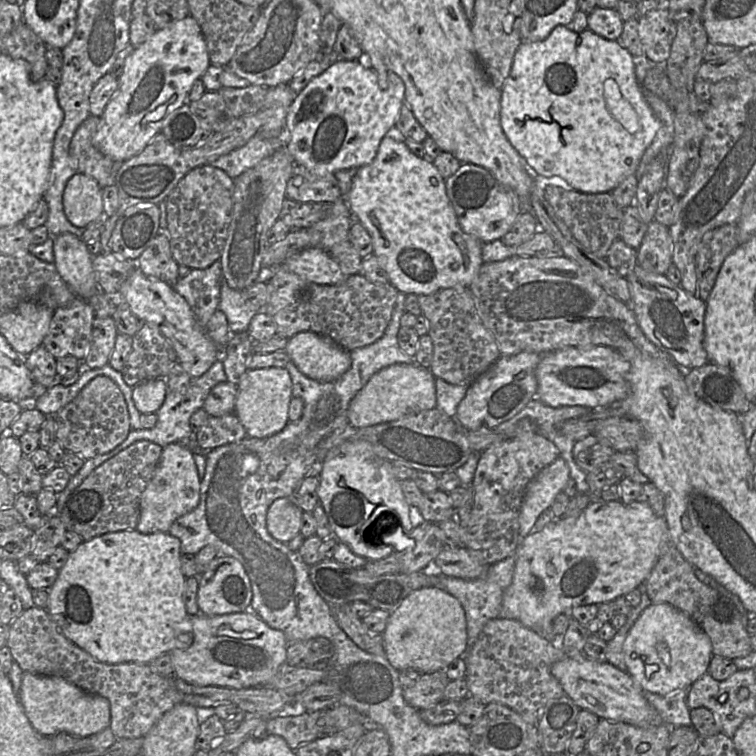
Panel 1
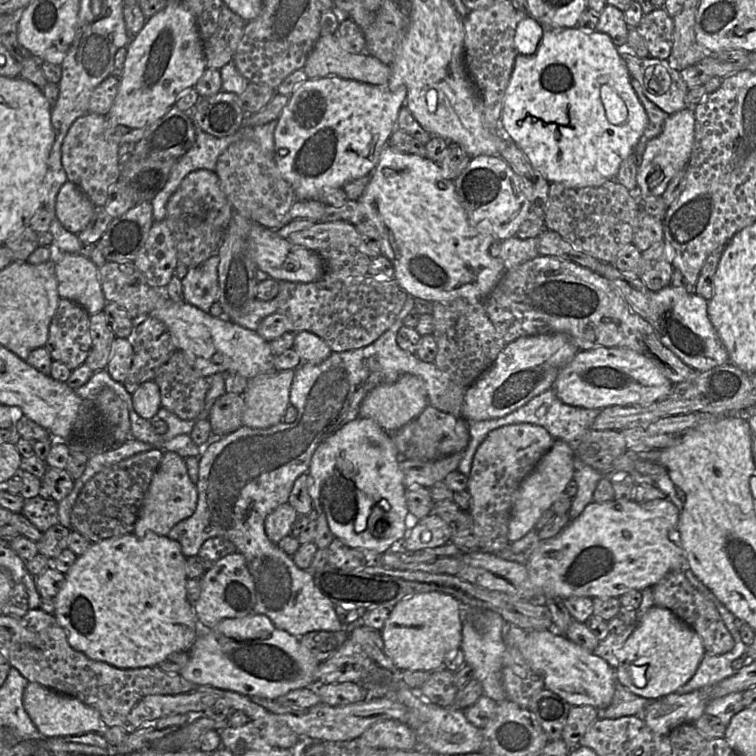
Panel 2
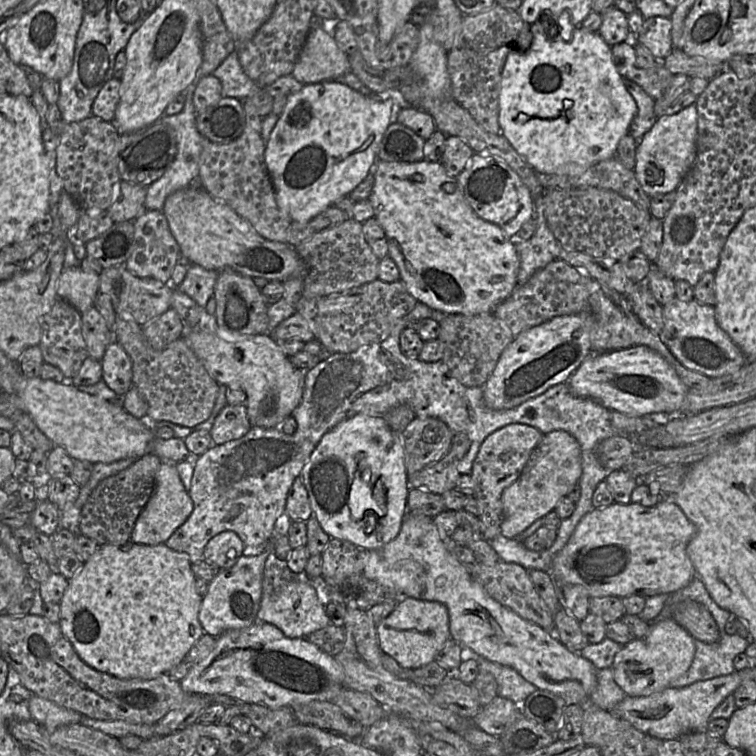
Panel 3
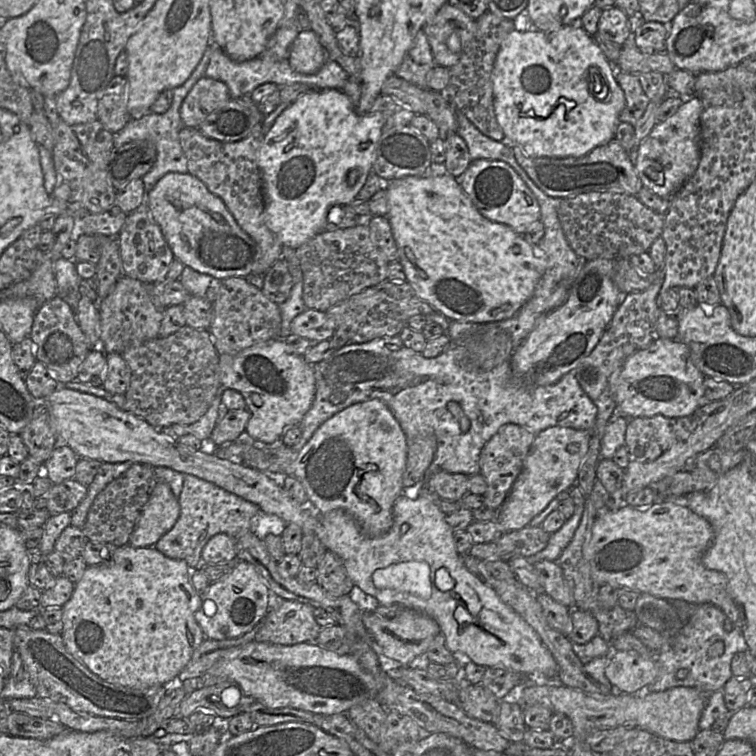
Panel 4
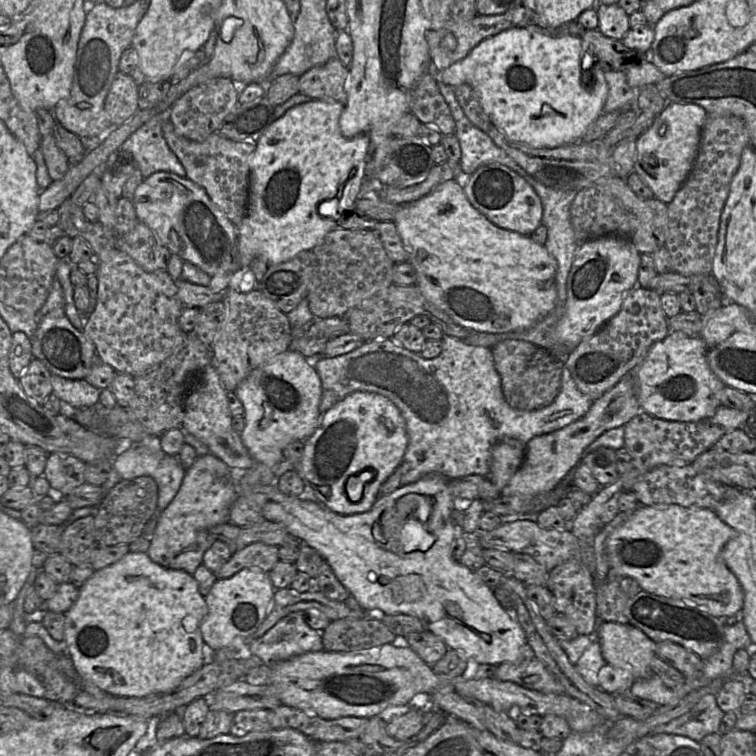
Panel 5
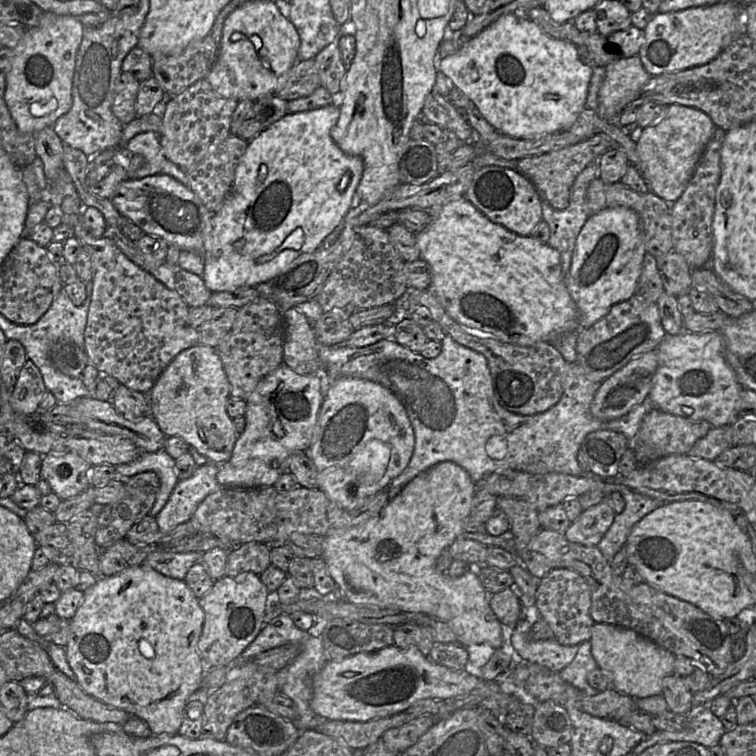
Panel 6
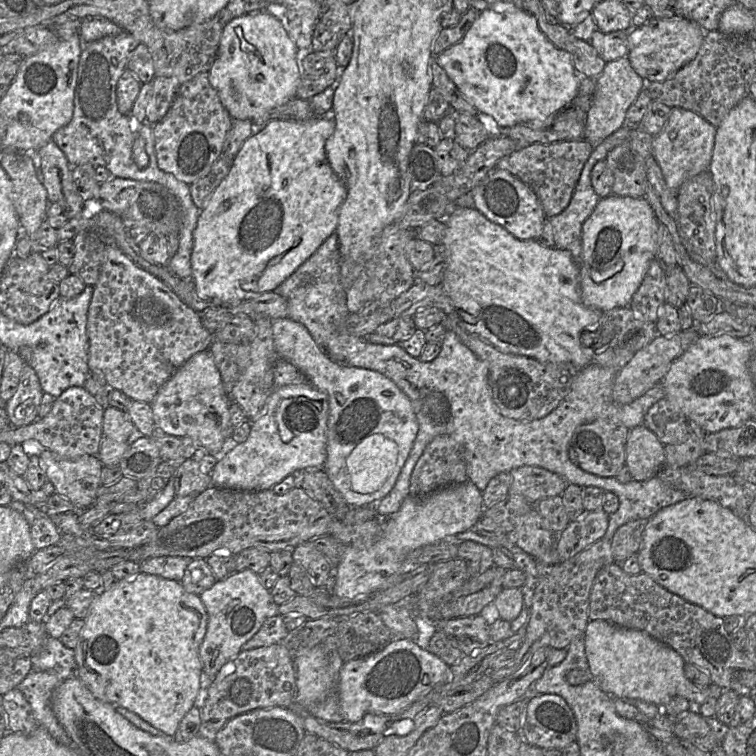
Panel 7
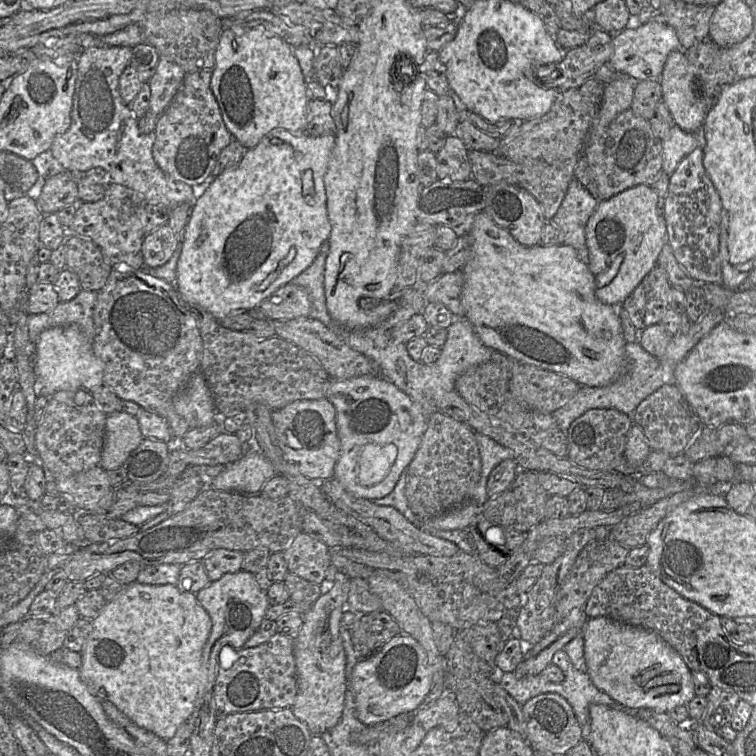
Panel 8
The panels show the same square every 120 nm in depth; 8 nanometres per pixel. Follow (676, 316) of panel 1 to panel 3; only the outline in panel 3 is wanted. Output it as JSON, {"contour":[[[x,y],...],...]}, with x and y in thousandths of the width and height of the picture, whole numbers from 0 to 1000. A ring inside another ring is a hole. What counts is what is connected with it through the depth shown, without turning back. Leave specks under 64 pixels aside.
{"contour":[[[893,393],[876,405],[878,430],[870,443],[907,487],[947,500],[968,495],[989,479],[980,462],[950,430],[943,403],[927,402],[919,396],[902,398]]]}

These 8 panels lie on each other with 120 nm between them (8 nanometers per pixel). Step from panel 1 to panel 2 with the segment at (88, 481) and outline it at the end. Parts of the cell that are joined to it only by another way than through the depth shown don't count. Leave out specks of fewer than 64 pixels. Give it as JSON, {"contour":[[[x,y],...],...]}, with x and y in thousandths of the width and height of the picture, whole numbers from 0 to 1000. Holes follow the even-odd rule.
{"contour":[[[201,593],[160,608],[122,631],[106,649],[95,673],[94,701],[104,704],[120,718],[176,705],[190,656],[216,601],[216,595]]]}

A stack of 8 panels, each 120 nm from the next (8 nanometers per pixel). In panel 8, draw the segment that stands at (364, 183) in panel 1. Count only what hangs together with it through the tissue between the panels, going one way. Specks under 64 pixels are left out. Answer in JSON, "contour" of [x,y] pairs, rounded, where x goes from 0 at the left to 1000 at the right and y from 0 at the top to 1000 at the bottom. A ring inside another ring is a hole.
{"contour":[[[636,280],[627,287],[619,308],[624,315],[624,339],[611,356],[614,378],[610,399],[615,410],[614,419],[624,429],[630,442],[640,456],[690,480],[747,496],[769,511],[800,511],[820,497],[824,488],[828,451],[819,417],[812,411],[810,403],[799,402],[788,394],[786,364],[778,351],[766,343],[762,331],[757,325],[749,323],[734,325],[721,325],[717,323],[702,327],[693,325],[684,320],[675,308],[660,300],[642,280]]]}

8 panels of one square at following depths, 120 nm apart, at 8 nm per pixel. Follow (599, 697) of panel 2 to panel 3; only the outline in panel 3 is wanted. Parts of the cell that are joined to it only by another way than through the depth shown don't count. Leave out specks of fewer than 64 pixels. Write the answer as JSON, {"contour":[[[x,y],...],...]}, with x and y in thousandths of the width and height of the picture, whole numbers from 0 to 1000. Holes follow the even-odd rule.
{"contour":[[[538,679],[528,706],[500,728],[475,726],[480,745],[479,759],[508,776],[525,790],[545,790],[587,799],[594,813],[595,844],[619,864],[681,885],[710,911],[725,913],[743,922],[750,933],[769,930],[779,923],[790,906],[790,885],[767,866],[751,858],[733,839],[698,821],[675,804],[648,790],[639,775],[594,730],[591,716],[583,713],[571,685]]]}

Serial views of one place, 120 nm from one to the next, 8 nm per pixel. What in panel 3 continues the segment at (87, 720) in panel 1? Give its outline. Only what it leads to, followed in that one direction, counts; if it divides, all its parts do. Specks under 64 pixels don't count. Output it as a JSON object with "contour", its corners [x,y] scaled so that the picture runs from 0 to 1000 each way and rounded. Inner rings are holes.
{"contour":[[[44,917],[38,926],[38,940],[42,952],[63,967],[70,967],[79,960],[106,958],[111,948],[98,939],[81,935]]]}

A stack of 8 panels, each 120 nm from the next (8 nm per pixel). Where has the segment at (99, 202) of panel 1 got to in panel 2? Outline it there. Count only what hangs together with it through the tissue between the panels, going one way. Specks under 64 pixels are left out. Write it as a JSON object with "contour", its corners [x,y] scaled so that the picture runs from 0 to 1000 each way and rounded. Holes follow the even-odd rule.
{"contour":[[[94,239],[81,246],[74,261],[74,284],[83,300],[98,310],[115,300],[126,275],[118,261]]]}

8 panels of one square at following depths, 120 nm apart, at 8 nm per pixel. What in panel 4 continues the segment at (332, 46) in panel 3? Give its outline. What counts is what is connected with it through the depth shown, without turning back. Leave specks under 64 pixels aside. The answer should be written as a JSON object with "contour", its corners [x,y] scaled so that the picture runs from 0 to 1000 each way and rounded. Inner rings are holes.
{"contour":[[[402,38],[389,53],[381,79],[392,95],[415,98],[434,78],[434,69],[419,46],[411,38]]]}

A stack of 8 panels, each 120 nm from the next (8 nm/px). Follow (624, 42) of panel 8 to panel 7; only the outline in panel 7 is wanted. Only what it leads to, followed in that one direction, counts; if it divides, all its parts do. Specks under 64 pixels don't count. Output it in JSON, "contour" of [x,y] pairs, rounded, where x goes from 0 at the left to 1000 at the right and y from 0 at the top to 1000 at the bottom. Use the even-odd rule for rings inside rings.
{"contour":[[[903,21],[864,22],[853,32],[828,41],[833,41],[829,49],[829,77],[840,95],[853,107],[886,103],[921,75],[933,48],[933,41],[921,29]]]}

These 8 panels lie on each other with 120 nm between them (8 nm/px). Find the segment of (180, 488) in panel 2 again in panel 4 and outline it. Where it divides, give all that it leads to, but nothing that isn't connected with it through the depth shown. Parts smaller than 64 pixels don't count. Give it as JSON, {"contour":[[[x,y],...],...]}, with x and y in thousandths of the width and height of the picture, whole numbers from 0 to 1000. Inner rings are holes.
{"contour":[[[208,636],[172,709],[171,720],[176,724],[204,722],[230,696],[237,680],[235,660],[225,643]]]}

